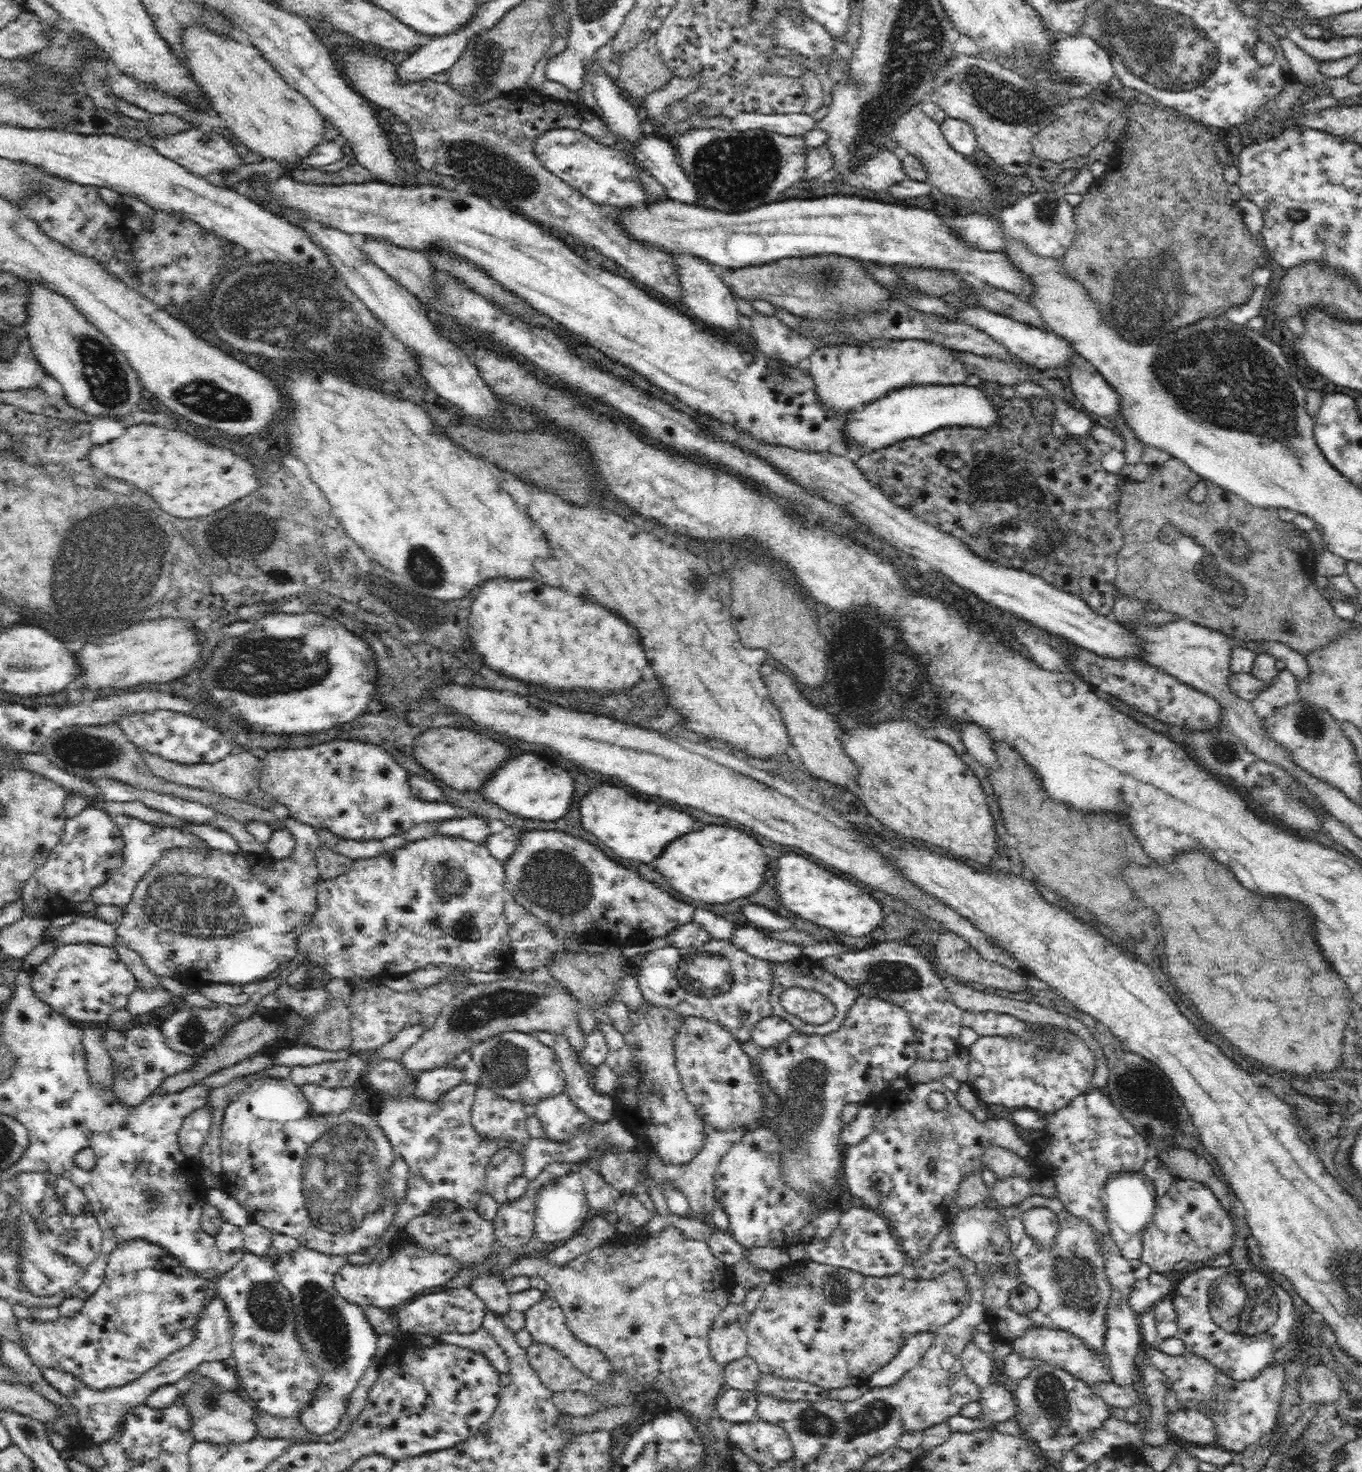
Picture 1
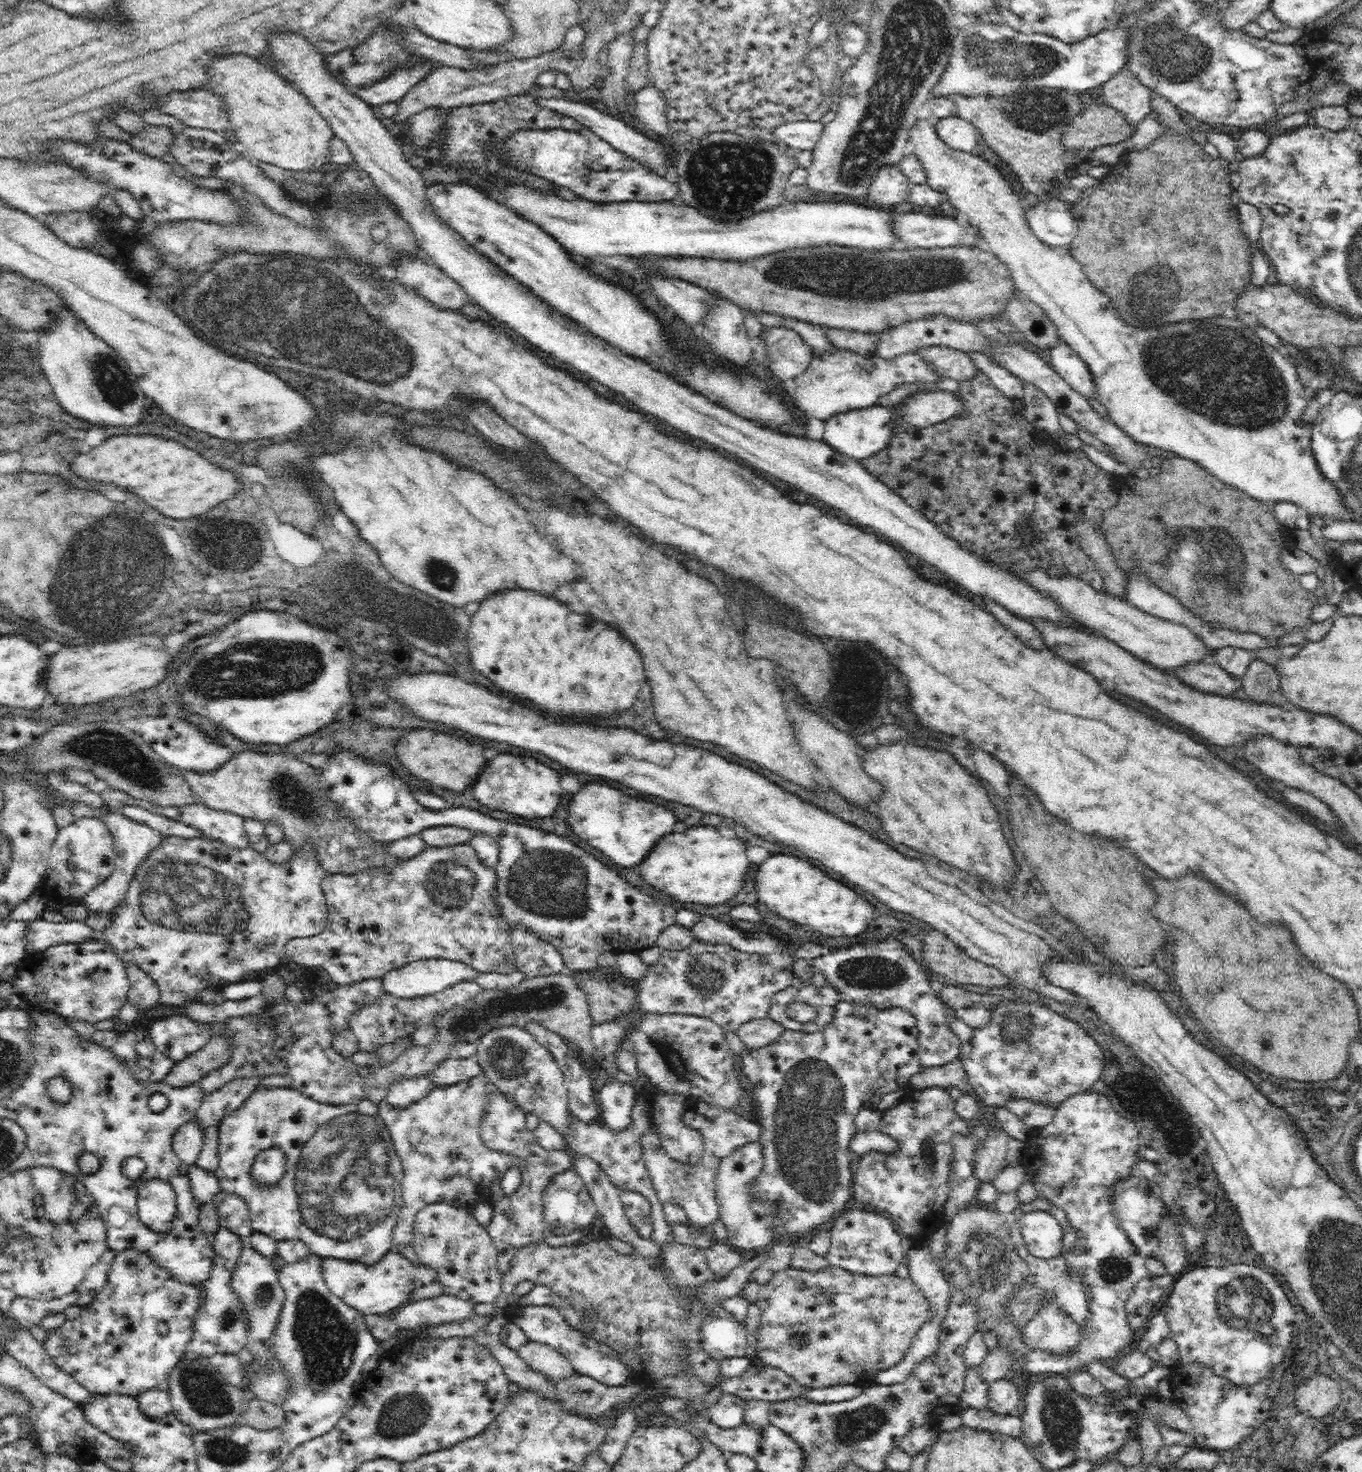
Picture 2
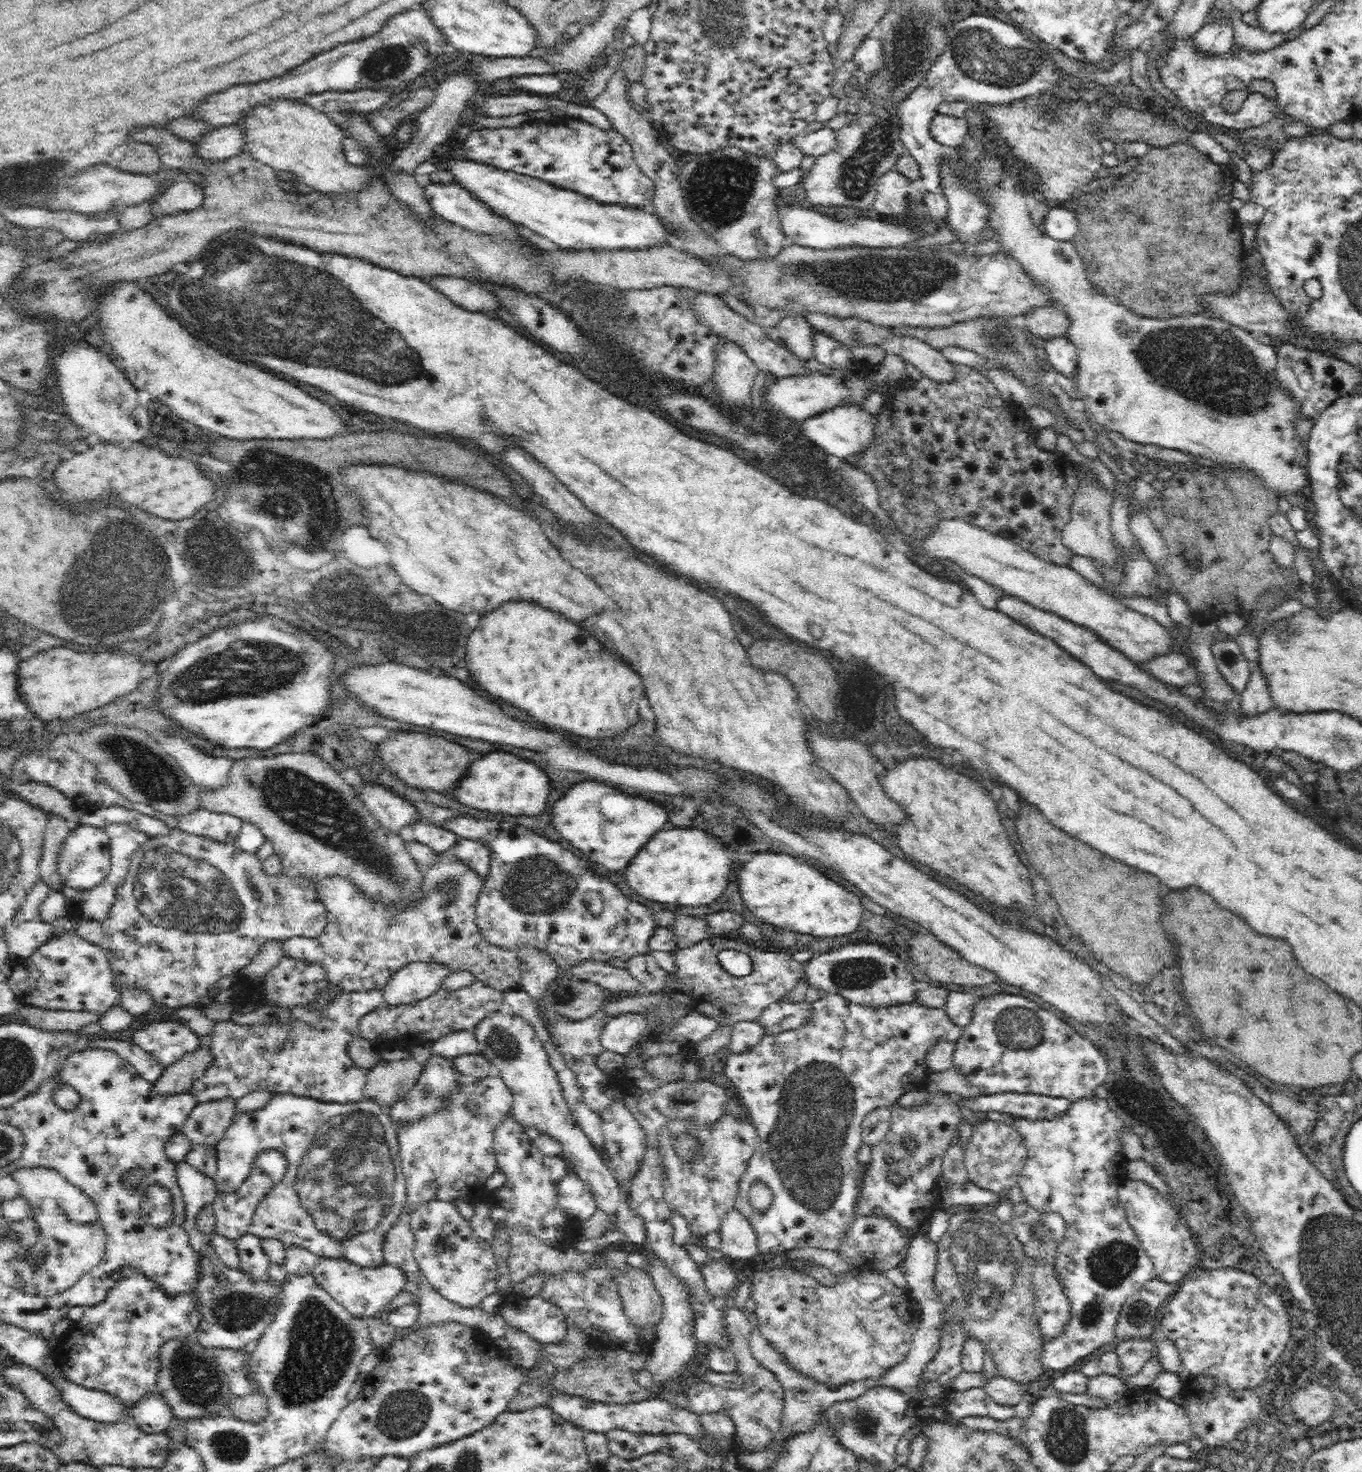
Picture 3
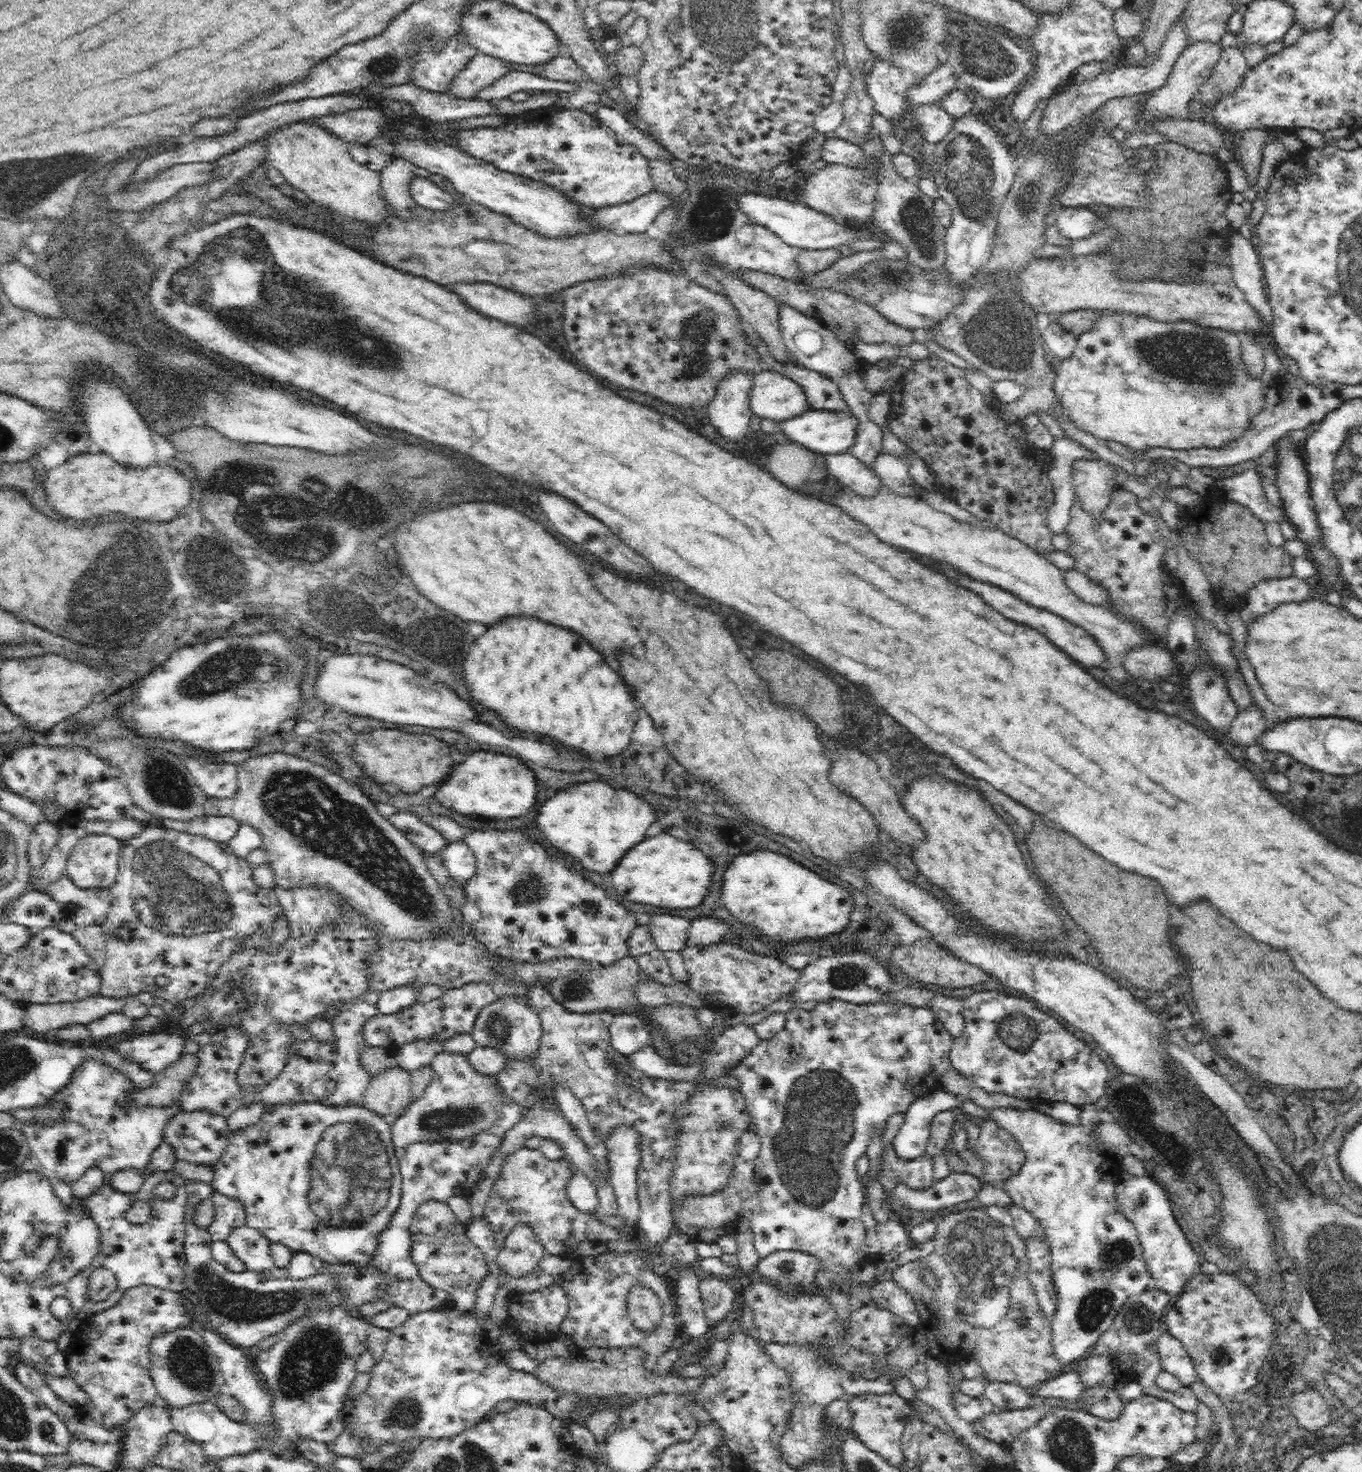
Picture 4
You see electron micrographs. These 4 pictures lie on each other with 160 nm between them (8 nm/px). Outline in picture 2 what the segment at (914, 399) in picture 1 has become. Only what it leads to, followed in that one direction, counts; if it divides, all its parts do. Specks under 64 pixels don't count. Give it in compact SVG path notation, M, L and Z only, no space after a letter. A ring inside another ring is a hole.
M946 391L923 392L908 396L907 406L907 418L917 426L930 426L956 414L960 401ZM876 404L868 408L833 414L824 420L823 441L836 453L857 461L876 455L888 444L889 408Z

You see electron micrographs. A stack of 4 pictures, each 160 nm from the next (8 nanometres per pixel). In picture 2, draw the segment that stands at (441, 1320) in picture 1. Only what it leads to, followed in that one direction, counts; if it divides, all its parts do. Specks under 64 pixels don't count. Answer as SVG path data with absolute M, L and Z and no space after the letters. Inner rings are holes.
M438 1296L420 1301L407 1301L398 1308L393 1322L399 1329L420 1325L441 1325L468 1319L474 1313L473 1305L452 1296Z

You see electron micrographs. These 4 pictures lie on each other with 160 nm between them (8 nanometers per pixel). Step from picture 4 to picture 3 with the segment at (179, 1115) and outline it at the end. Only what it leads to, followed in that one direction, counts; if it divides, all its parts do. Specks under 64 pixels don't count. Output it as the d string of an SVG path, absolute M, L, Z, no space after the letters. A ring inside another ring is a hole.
M232 1101L197 1104L177 1132L188 1139L190 1149L195 1146L215 1148L224 1138L234 1117Z

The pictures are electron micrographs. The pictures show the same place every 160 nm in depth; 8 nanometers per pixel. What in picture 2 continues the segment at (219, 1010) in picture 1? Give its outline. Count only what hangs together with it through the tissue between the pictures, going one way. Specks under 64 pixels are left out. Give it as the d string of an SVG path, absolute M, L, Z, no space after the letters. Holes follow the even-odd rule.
M172 1015L170 1018L152 1022L152 1024L144 1030L144 1034L150 1037L150 1041L154 1043L154 1047L156 1047L158 1052L166 1055L166 1057L176 1063L188 1055L195 1053L196 1050L200 1050L200 1048L208 1042L210 1030L208 1025L198 1024L190 1020L188 1016Z

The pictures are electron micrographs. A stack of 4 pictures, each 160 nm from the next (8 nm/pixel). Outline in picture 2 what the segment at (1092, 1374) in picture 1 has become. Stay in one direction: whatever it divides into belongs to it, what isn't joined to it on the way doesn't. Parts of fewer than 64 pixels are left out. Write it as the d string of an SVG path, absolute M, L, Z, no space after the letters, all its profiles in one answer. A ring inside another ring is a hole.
M1042 1292L1037 1312L1025 1326L1032 1349L1070 1351L1079 1342L1079 1324L1064 1310L1064 1304L1051 1292Z

